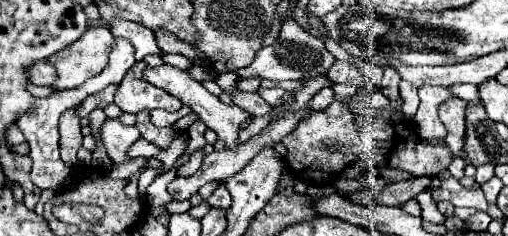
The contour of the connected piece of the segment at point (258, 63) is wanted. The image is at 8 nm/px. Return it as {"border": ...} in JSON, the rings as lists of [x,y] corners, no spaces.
{"border":[[[289,18],[277,36],[277,40],[271,46],[263,46],[253,64],[243,68],[239,72],[239,78],[269,78],[269,80],[299,80],[305,76],[315,74],[327,74],[329,66],[333,64],[333,56],[327,52],[323,40],[311,36],[307,30],[303,30],[293,18]]]}

